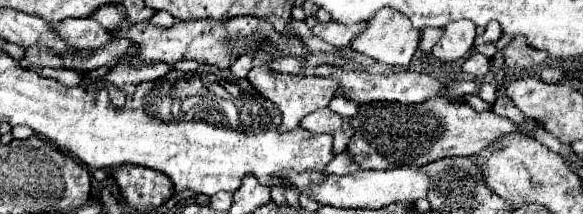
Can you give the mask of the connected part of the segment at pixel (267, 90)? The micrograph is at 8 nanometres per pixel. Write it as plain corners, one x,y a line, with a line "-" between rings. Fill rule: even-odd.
255,66
249,74
247,80
267,98
271,100
281,112
283,112
283,132
293,130
299,126
303,116
329,106
331,98
339,90
339,80
337,78
319,78
319,76
291,76
291,74
277,74
269,70
267,66

